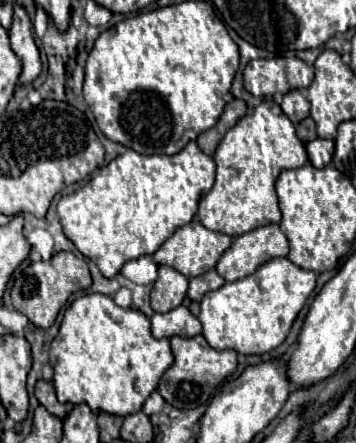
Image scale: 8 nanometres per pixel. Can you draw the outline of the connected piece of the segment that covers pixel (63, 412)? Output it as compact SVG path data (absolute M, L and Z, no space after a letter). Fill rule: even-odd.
M39 380L35 384L35 396L39 400L39 404L43 408L47 408L49 414L57 416L59 420L65 420L69 416L69 412L73 410L73 404L61 404L55 396L55 388L53 388L53 382L45 382L45 380Z

